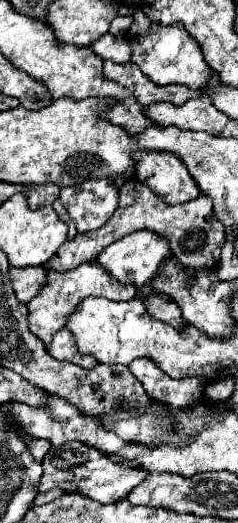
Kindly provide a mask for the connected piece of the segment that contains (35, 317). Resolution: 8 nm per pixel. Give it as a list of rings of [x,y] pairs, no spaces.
[[[95,262],[81,264],[77,266],[77,270],[69,270],[67,274],[49,272],[49,286],[45,286],[45,290],[27,304],[29,330],[45,344],[45,348],[49,348],[53,334],[65,328],[65,322],[73,314],[75,306],[79,306],[79,302],[89,296],[99,296],[107,300],[131,300],[135,298],[135,286],[121,286],[119,282],[113,282],[109,274],[105,274],[105,270],[101,270],[101,266],[97,266]]]

